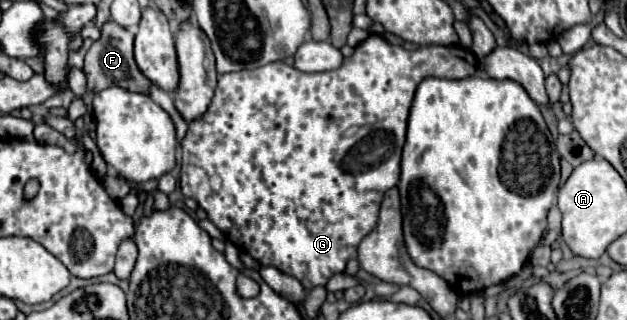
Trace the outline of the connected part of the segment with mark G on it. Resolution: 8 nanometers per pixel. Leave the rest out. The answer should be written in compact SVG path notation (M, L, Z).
M371 33L365 41L361 41L355 47L355 53L347 57L341 67L331 71L303 73L283 61L275 61L253 71L243 69L237 73L225 73L219 77L209 109L199 119L189 123L187 135L181 141L181 191L185 197L191 197L199 203L199 207L207 213L207 217L225 233L225 237L231 243L235 243L237 249L249 253L261 265L271 265L281 273L295 277L305 289L325 285L331 275L343 273L349 259L357 257L357 245L377 225L383 193L389 187L395 187L399 181L399 163L401 163L401 149L405 145L405 127L417 85L427 77L467 79L473 75L477 75L477 57L459 45L451 45L451 47L427 45L409 51L405 47L387 43L385 39L381 39L381 35L375 33Z

